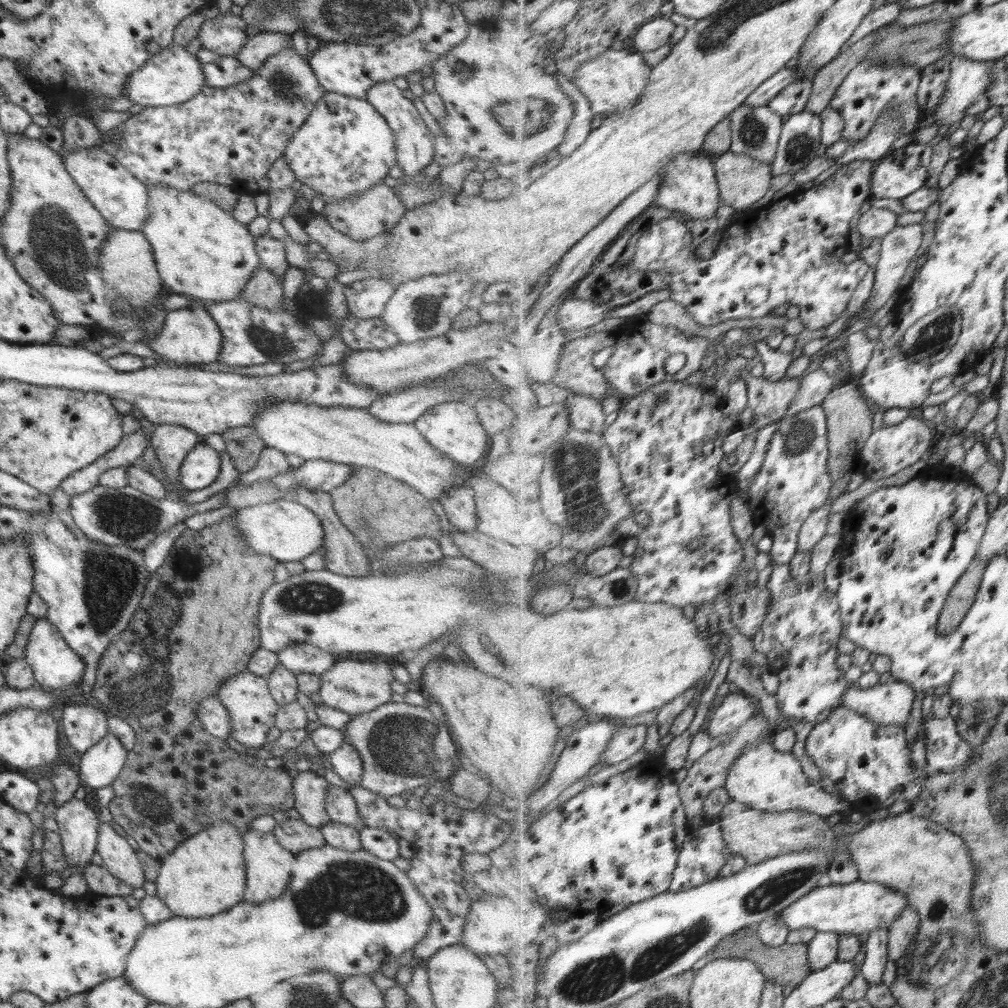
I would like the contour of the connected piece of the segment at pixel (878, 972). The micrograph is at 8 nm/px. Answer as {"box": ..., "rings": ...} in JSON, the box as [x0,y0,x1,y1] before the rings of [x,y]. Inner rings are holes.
{"box":[861,927,891,983],"rings":[[[890,927],[871,932],[867,940],[867,953],[861,973],[868,978],[871,983],[884,983],[886,967],[889,967],[891,958],[889,957]]]}

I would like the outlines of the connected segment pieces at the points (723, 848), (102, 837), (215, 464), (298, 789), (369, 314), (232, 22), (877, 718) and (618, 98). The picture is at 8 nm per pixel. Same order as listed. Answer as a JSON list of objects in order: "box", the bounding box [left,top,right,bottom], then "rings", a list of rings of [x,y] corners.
[{"box":[669,813,733,893],"rings":[[[703,813],[690,826],[689,838],[684,850],[681,852],[680,864],[678,864],[677,873],[674,874],[673,884],[669,892],[678,893],[690,890],[716,880],[718,877],[721,877],[724,866],[728,864],[733,855],[733,850],[728,846],[724,838],[719,814],[706,816]]]},{"box":[96,821,146,888],"rings":[[[101,821],[98,827],[96,853],[102,857],[102,866],[121,884],[140,888],[146,879],[135,850],[126,837],[114,831],[112,825]]]},{"box":[179,442,220,490],"rings":[[[199,442],[188,452],[180,467],[179,479],[186,490],[202,490],[216,480],[220,472],[220,456],[206,442]]]},{"box":[292,770,329,828],"rings":[[[314,770],[298,772],[292,781],[292,791],[300,818],[310,826],[322,828],[329,820],[325,808],[326,790],[329,783]]]},{"box":[344,279,396,318],"rings":[[[363,279],[344,287],[349,312],[358,318],[376,318],[383,315],[386,303],[394,294],[396,285],[384,279]]]},{"box":[197,11,249,57],"rings":[[[212,11],[197,33],[204,48],[221,56],[236,57],[249,35],[248,25],[241,15],[218,14]]]},{"box":[843,680,916,726],"rings":[[[889,680],[866,690],[853,683],[843,696],[846,705],[880,725],[908,726],[916,702],[916,689],[906,682]]]},{"box":[574,45,654,114],"rings":[[[631,45],[620,50],[608,49],[606,54],[591,60],[578,71],[574,82],[592,102],[595,114],[616,112],[620,108],[634,109],[649,85],[654,67],[646,60],[645,53]]]}]

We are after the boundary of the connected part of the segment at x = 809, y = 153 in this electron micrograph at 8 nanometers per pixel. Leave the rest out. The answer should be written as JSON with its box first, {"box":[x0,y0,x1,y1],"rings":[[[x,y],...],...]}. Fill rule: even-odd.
{"box":[773,111,824,178],"rings":[[[804,111],[790,117],[785,123],[773,166],[777,178],[796,174],[818,158],[824,126],[821,114],[814,112]]]}

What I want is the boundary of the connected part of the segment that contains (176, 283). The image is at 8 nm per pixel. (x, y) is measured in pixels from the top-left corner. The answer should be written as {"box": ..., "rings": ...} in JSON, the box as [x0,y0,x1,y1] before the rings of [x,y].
{"box":[141,184,261,303],"rings":[[[165,184],[147,186],[151,215],[142,225],[141,234],[150,244],[157,271],[163,283],[175,292],[193,300],[207,303],[236,300],[243,293],[253,270],[261,264],[254,237],[247,225],[238,222],[230,211],[222,210],[213,200],[191,190],[176,190]]]}

